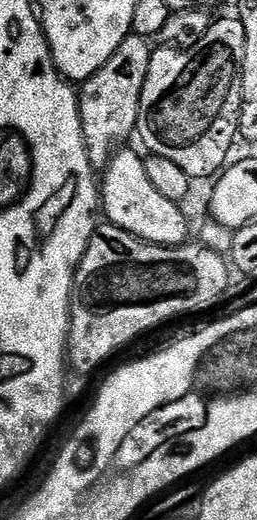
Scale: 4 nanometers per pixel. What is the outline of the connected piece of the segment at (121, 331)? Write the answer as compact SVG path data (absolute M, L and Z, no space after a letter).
M106 221L95 226L92 237L86 246L84 257L80 261L77 273L74 274L74 287L71 291L71 328L70 337L67 340L67 364L69 368L80 375L88 375L94 369L98 368L108 357L112 356L118 349L138 338L142 333L180 315L190 313L200 307L206 307L214 303L226 291L226 286L230 283L230 271L227 260L223 258L217 250L203 245L201 242L187 241L181 243L178 247L165 247L155 243L146 243L142 239L129 235L124 229L115 227L113 223Z

